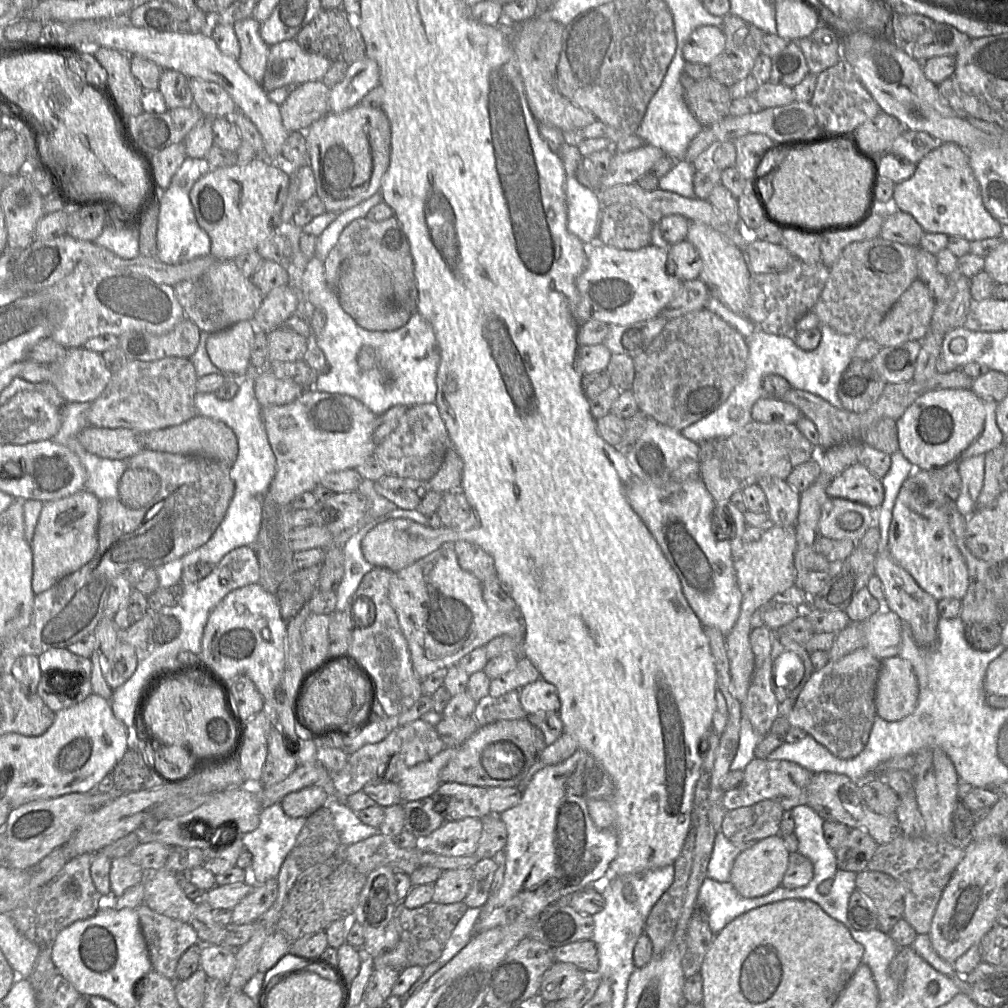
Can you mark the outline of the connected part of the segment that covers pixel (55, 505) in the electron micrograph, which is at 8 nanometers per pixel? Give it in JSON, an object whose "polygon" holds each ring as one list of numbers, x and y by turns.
{"polygon":[[85,489,44,503,31,543,31,585,35,595,50,589,60,579,77,571,94,557,98,548,99,507,99,499]]}

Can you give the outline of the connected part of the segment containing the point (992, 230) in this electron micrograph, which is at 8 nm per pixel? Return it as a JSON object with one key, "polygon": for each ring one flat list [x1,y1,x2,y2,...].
{"polygon":[[940,143,922,158,909,179,895,185,891,208,912,215,924,232,960,236,970,242,1001,236,1002,224,984,206,968,152,955,143]]}

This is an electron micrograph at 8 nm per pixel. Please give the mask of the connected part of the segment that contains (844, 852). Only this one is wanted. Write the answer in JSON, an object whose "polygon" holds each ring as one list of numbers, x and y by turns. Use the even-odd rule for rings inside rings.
{"polygon":[[851,829,848,837,835,851,837,867,856,874,867,870,878,844,863,829]]}

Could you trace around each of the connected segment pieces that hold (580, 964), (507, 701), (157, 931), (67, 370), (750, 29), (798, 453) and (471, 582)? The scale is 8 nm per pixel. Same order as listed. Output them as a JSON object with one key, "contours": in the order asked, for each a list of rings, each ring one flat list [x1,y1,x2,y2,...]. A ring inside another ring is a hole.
{"contours":[[[582,940,553,949,555,963,571,963,588,975,597,975,599,958,595,943]],[[519,690,500,697,486,696,476,703,472,716,478,728,498,722,519,720,527,717,519,700]],[[145,903,135,908,135,911,153,969,174,980,182,954,199,942,197,933,189,923,158,914]],[[84,347,68,349,66,356,61,361,48,366,52,367,52,380,49,383,54,385,65,403,93,402,104,391,112,376,101,354]],[[732,14,723,17,722,31,726,39,725,48,710,62,709,74,712,79,730,87,751,75,755,59,761,53,760,45,765,33,753,24]],[[752,420,731,436,699,444,700,477,715,502,715,508,723,507,734,492,757,484,761,478,775,476,786,480,795,467,814,458,817,450,795,424]],[[443,544,411,565,393,572,388,597,407,641,414,672,420,679,426,678,438,669,457,664,463,656,475,648,485,646,495,637,524,637,523,617,521,621,489,609,483,599,482,583,460,567,452,544]]]}

